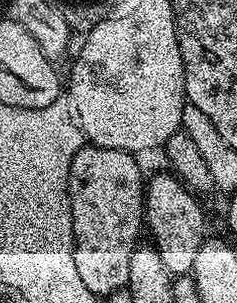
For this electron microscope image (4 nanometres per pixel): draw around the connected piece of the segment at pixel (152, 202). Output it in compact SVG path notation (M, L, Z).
M171 172L149 176L144 190L144 225L151 244L156 246L162 263L174 275L191 274L198 247L206 240L204 233L204 209L199 205L197 194L189 189L178 176Z

